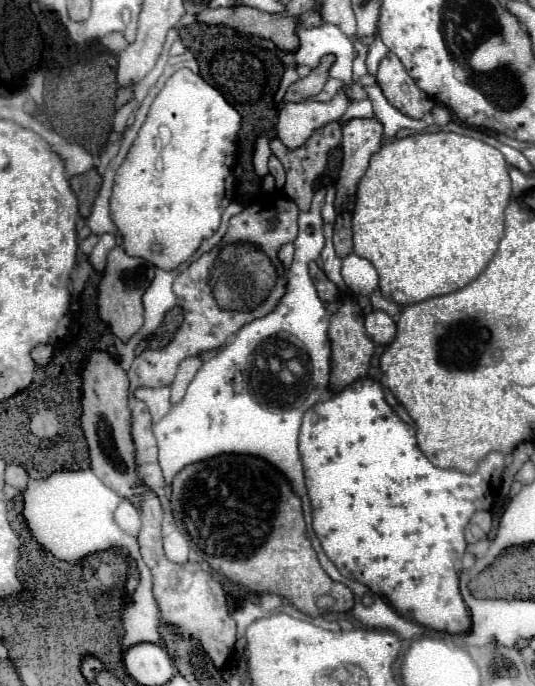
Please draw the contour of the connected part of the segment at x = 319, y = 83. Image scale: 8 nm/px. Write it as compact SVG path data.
M333 55L323 57L323 61L321 61L319 67L315 67L307 77L295 81L295 83L287 89L287 93L285 93L285 97L283 97L283 103L287 103L287 101L305 101L305 99L309 99L309 97L315 97L315 95L323 89L325 81L327 81L329 67L331 67L333 61L335 61Z

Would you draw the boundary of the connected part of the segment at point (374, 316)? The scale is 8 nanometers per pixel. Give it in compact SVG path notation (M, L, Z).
M373 311L365 317L365 331L373 343L389 345L395 339L395 321L385 311Z

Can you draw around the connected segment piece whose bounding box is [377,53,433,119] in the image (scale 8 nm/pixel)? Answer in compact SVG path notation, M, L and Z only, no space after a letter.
M387 53L377 71L377 83L383 89L383 95L391 105L395 105L401 113L413 117L413 119L423 119L425 115L431 113L433 101L423 93L415 81L407 75L405 67L401 61L393 55Z

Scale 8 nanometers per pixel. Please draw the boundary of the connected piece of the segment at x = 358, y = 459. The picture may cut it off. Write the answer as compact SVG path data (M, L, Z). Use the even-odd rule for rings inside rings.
M359 379L351 385L347 385L341 393L337 393L335 397L315 403L305 415L303 415L303 423L301 423L301 435L299 435L299 453L301 453L301 461L303 461L303 469L305 469L305 485L311 497L311 505L313 505L313 529L321 541L321 547L325 551L325 555L335 563L335 567L353 581L359 581L363 585L367 585L373 593L383 595L399 615L407 617L409 621L415 621L419 625L425 625L429 629L435 631L447 631L447 633L469 633L471 629L471 615L469 609L461 597L459 591L459 561L467 549L467 541L465 541L465 527L471 519L471 515L477 509L489 509L493 499L495 499L495 491L501 487L501 475L503 475L503 463L505 457L503 453L489 453L477 467L475 473L463 473L457 469L441 469L429 463L429 459L421 453L421 449L417 447L417 439L415 439L415 429L411 425L407 425L405 421L401 421L401 417L389 407L389 403L385 401L385 393L383 387L371 379Z

